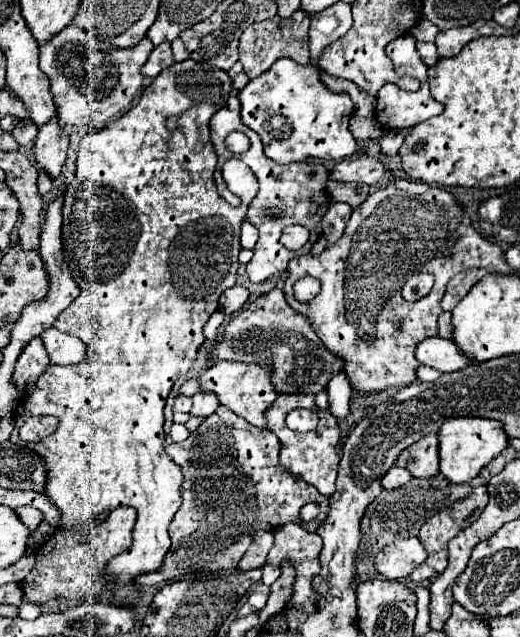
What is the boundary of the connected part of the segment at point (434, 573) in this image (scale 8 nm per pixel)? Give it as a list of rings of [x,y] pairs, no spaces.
[[[480,485],[480,487],[476,487],[468,497],[464,497],[464,499],[452,503],[450,507],[438,511],[434,517],[430,517],[430,519],[420,527],[420,535],[418,535],[418,537],[420,537],[422,545],[424,545],[424,549],[428,551],[428,559],[412,571],[410,579],[412,579],[414,583],[422,583],[422,581],[428,581],[428,579],[432,579],[432,577],[438,577],[438,575],[446,569],[446,565],[448,565],[448,541],[450,541],[460,529],[464,529],[464,527],[468,527],[470,523],[474,523],[474,521],[480,517],[480,513],[482,513],[482,509],[486,507],[486,503],[488,503],[487,486]]]

